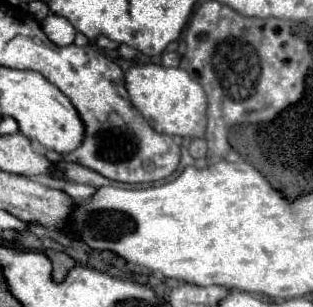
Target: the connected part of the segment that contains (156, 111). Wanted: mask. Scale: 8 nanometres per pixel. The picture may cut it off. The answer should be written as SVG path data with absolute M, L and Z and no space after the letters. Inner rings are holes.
M160 64L130 66L124 74L126 90L132 104L142 112L154 130L168 136L202 138L206 128L206 94L194 78L182 68L166 68Z

